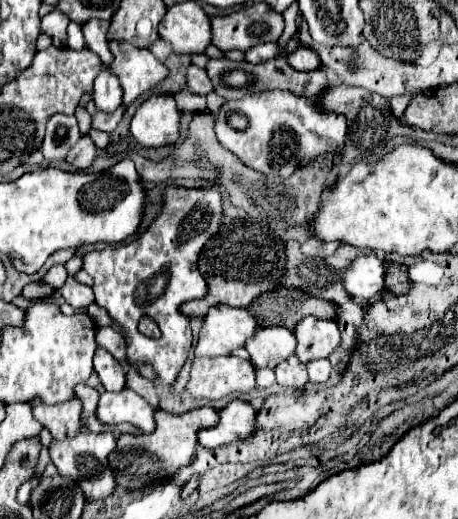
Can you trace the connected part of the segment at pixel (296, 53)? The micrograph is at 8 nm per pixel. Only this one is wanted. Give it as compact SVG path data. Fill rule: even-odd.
M299 46L291 54L287 54L287 62L289 62L289 66L293 66L299 72L309 72L309 70L321 68L319 54L313 48L307 48L307 46Z

